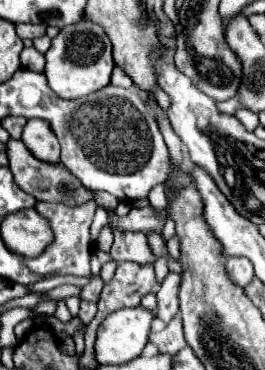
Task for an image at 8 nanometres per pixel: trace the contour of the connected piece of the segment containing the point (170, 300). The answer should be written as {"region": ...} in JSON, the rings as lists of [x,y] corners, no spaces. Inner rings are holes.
{"region":[[[170,272],[164,282],[160,284],[160,290],[156,292],[156,298],[158,298],[158,312],[156,316],[168,324],[174,314],[178,312],[178,290],[180,290],[180,276]]]}

